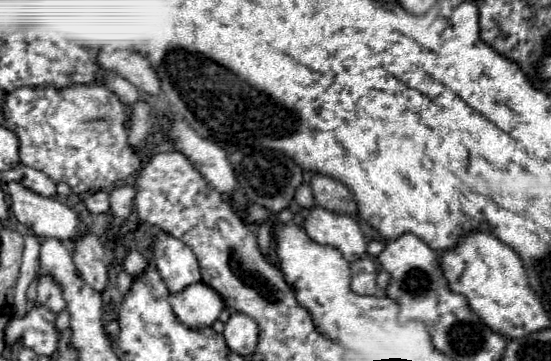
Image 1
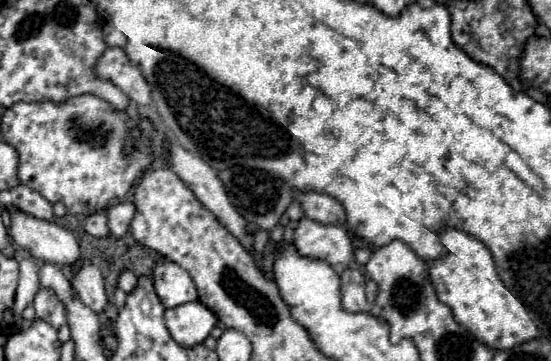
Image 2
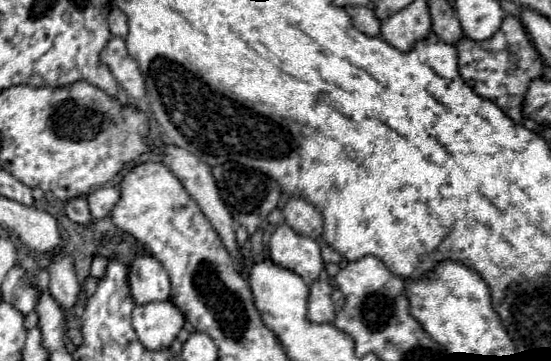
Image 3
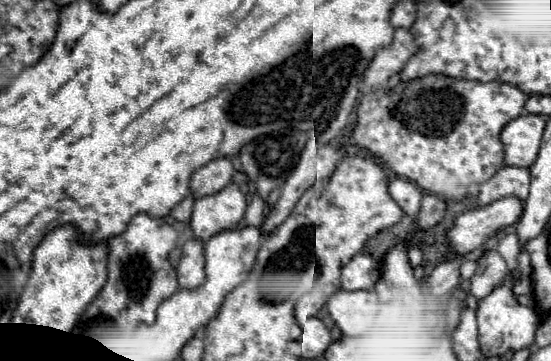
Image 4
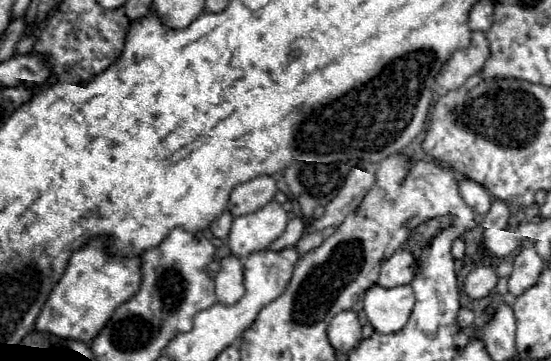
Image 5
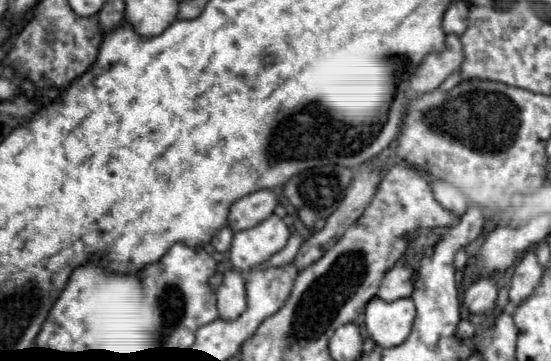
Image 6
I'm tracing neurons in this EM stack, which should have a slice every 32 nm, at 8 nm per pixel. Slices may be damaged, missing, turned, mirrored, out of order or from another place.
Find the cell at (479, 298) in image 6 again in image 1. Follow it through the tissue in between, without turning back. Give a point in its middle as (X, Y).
(91, 260)

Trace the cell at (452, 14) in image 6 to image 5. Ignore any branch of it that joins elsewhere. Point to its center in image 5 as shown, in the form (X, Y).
(479, 18)

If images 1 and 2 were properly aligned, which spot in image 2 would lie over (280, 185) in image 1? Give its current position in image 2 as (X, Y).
(270, 201)

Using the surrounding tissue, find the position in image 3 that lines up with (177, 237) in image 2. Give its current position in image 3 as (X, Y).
(160, 225)

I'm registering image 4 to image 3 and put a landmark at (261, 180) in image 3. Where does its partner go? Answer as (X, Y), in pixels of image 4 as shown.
(260, 143)

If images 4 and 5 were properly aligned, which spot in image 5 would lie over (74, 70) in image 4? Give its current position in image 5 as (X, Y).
(143, 79)

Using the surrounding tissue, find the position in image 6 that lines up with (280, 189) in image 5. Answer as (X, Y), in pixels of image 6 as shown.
(280, 203)

